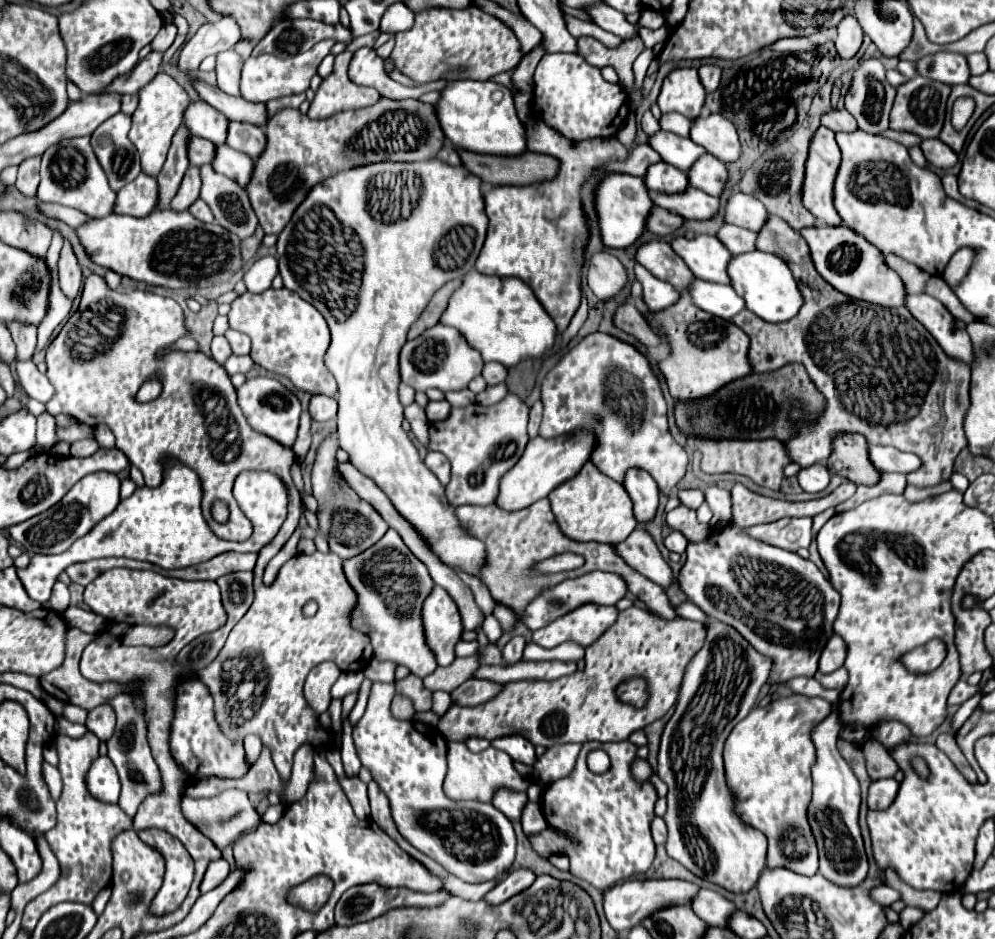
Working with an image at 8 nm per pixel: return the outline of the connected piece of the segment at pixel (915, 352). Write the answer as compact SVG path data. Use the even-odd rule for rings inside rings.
M770 215L758 233L756 245L760 251L778 255L788 263L800 291L806 293L806 303L802 311L786 323L762 321L748 309L730 321L750 337L748 357L756 373L774 371L788 363L802 363L810 379L818 385L818 391L828 399L818 423L802 427L798 435L786 443L794 463L802 467L824 463L826 457L830 457L830 449L834 449L834 437L848 431L862 433L870 445L892 445L900 451L916 453L922 459L922 467L908 475L908 485L928 487L950 481L954 459L966 447L964 417L966 409L970 409L970 369L946 357L934 337L910 317L906 307L892 309L892 335L880 335L878 339L862 337L862 323L858 325L854 321L858 301L822 279L810 261L810 247L804 237L796 229L790 229L780 217Z

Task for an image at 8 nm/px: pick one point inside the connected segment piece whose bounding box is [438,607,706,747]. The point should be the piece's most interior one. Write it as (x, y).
(582, 707)

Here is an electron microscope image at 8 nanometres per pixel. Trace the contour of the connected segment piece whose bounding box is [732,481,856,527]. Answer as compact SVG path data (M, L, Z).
M844 483L840 485L836 491L832 491L830 495L822 497L822 499L814 499L814 501L804 501L804 503L790 503L790 501L780 501L780 499L770 499L770 497L762 497L762 495L756 495L752 491L748 491L744 485L734 485L732 489L732 507L734 507L734 525L738 527L752 527L752 525L758 525L758 523L772 523L772 521L778 521L782 517L814 517L830 507L836 507L838 503L850 499L856 491L856 485L854 483Z

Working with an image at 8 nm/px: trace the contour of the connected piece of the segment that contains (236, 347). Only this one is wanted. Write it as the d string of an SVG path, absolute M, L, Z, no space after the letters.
M228 329L224 333L224 337L228 339L234 355L248 355L250 353L250 337L248 335L244 335L240 331L234 331L234 329Z

